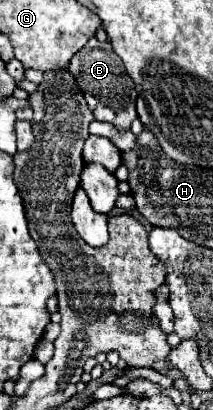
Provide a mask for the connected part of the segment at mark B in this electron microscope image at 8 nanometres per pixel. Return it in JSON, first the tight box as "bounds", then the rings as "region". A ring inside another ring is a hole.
{"bounds":[70,38,138,130],"region":[[[90,38],[88,44],[74,54],[70,60],[70,74],[76,78],[80,90],[84,92],[84,98],[94,112],[96,120],[112,122],[120,130],[130,128],[130,122],[138,116],[136,114],[136,88],[132,84],[132,78],[126,74],[122,60],[112,50],[110,42],[98,42],[96,38]]]}

